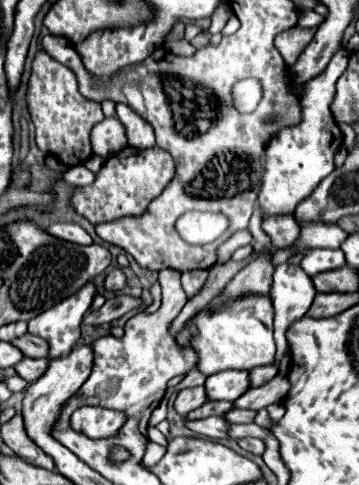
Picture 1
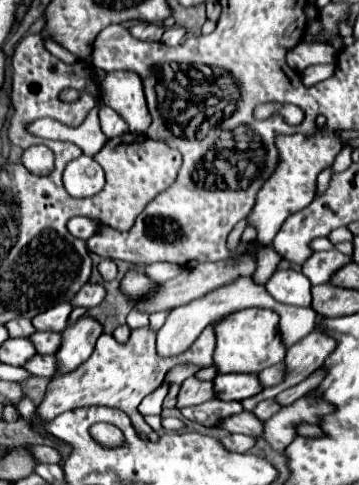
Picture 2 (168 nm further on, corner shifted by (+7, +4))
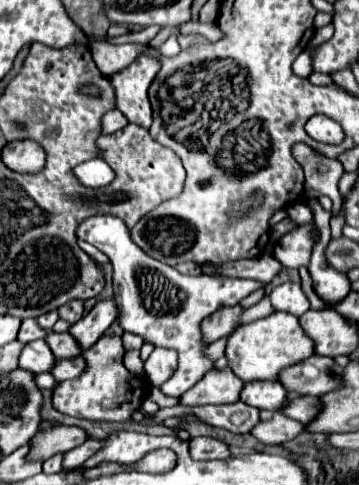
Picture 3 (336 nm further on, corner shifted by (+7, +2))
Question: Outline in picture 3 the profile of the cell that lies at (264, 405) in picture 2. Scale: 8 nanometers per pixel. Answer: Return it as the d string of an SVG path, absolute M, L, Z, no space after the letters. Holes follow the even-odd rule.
M297 397L289 399L289 405L283 409L283 413L307 425L317 415L317 409L321 409L321 405L317 405L317 397Z

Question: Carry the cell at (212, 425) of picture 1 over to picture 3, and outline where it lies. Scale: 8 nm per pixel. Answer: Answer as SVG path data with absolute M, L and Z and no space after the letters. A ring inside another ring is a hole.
M275 413L271 421L261 421L253 427L251 435L255 435L261 443L267 445L281 445L297 437L305 429L303 423L293 421L291 417L285 417L283 413Z

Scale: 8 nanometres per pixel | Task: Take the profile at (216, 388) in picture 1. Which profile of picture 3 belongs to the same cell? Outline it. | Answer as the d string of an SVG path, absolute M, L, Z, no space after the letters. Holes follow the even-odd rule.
M251 381L243 387L241 401L257 409L281 411L287 401L287 389L279 381Z

